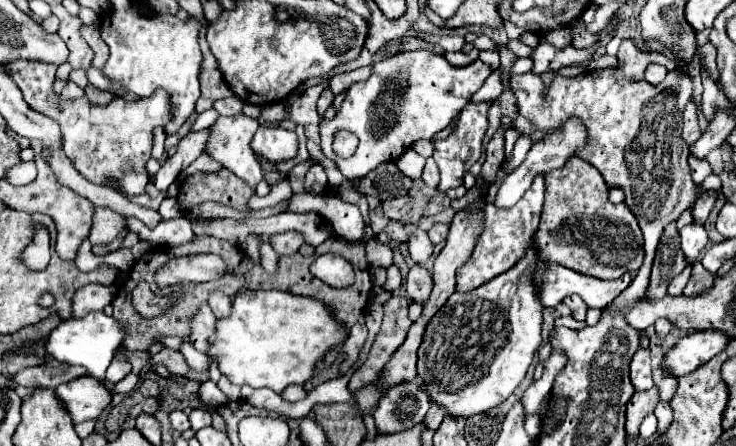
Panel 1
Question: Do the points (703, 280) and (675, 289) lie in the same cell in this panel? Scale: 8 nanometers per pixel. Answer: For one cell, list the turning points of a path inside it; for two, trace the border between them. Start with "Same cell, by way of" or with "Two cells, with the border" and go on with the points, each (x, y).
Two cells, with the border (683, 294), (684, 289), (686, 288), (686, 285), (688, 284), (691, 275), (690, 266)

